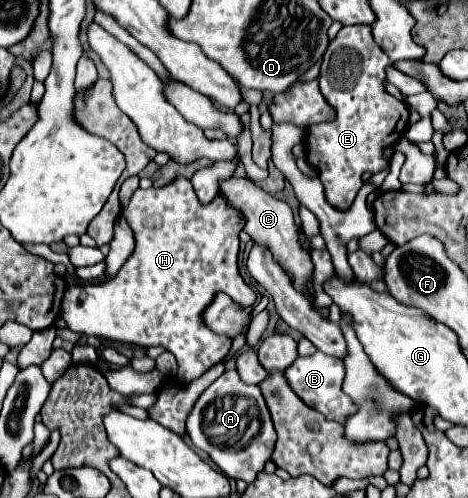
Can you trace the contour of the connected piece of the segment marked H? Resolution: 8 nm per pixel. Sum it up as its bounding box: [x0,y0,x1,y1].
[61,177,257,383]

